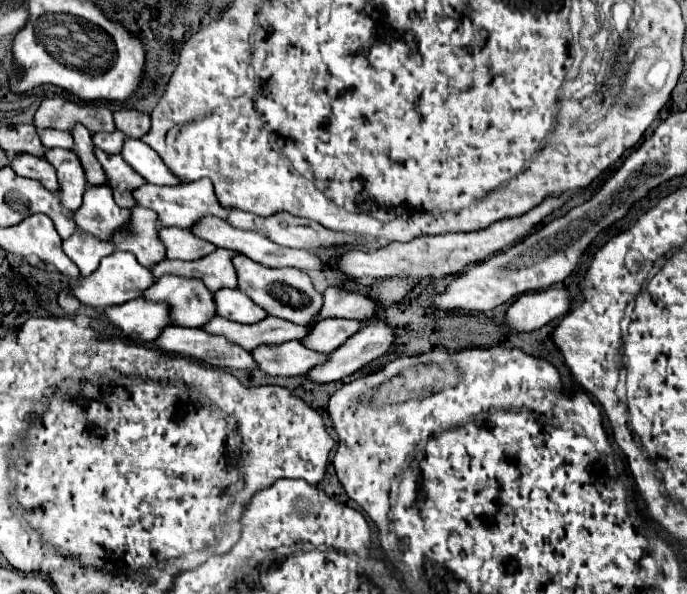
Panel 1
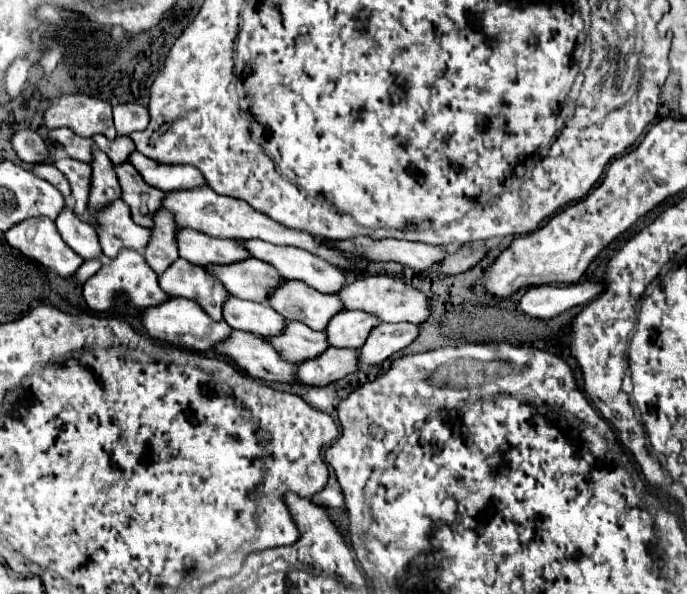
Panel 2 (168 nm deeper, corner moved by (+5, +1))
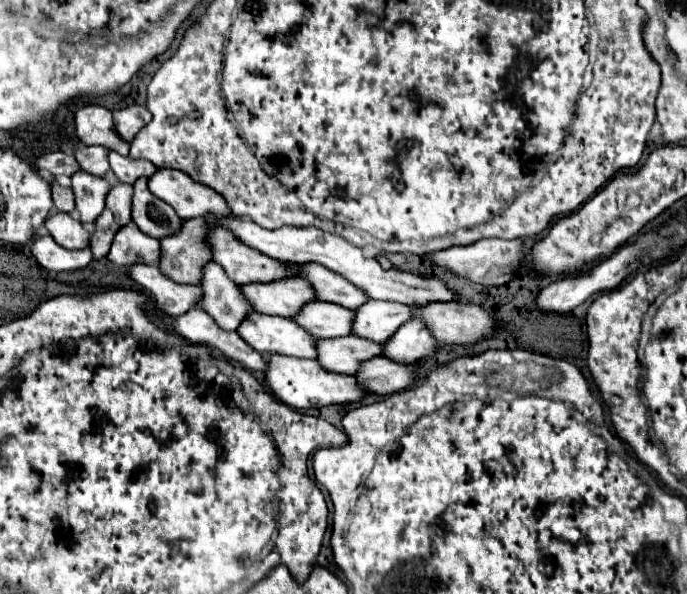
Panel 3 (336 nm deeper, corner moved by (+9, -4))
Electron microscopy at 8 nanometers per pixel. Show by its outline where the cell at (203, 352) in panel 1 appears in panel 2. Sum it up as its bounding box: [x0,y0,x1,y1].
[215,332,299,384]

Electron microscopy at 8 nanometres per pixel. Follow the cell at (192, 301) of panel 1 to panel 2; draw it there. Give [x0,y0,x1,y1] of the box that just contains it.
[159,258,231,320]

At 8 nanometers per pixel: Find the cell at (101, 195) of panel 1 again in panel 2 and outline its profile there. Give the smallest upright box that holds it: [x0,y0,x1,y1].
[97,200,151,258]

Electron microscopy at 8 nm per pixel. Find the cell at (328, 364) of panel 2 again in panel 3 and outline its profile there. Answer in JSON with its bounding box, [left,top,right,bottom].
[353,357,413,395]

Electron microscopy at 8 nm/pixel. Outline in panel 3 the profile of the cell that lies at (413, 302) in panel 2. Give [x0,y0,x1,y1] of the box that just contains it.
[413,301,495,345]

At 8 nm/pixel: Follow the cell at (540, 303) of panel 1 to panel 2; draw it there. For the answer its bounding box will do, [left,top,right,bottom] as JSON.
[521,282,603,318]

